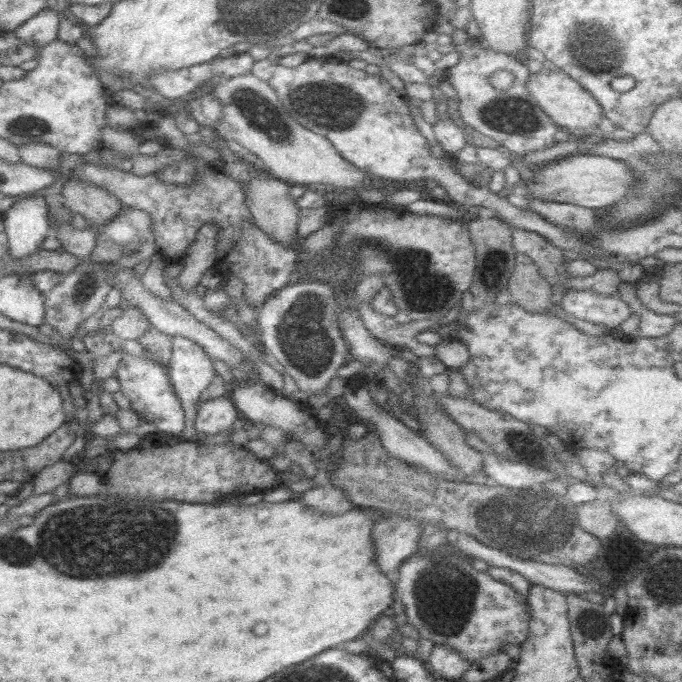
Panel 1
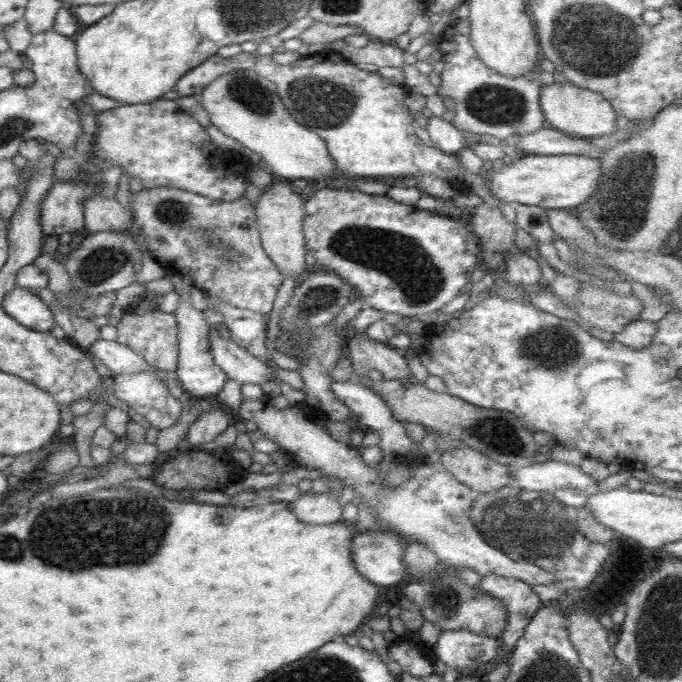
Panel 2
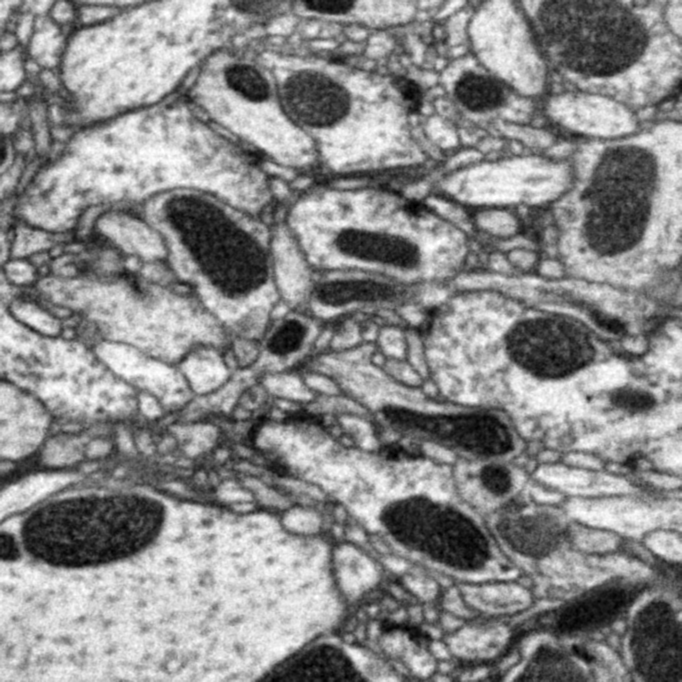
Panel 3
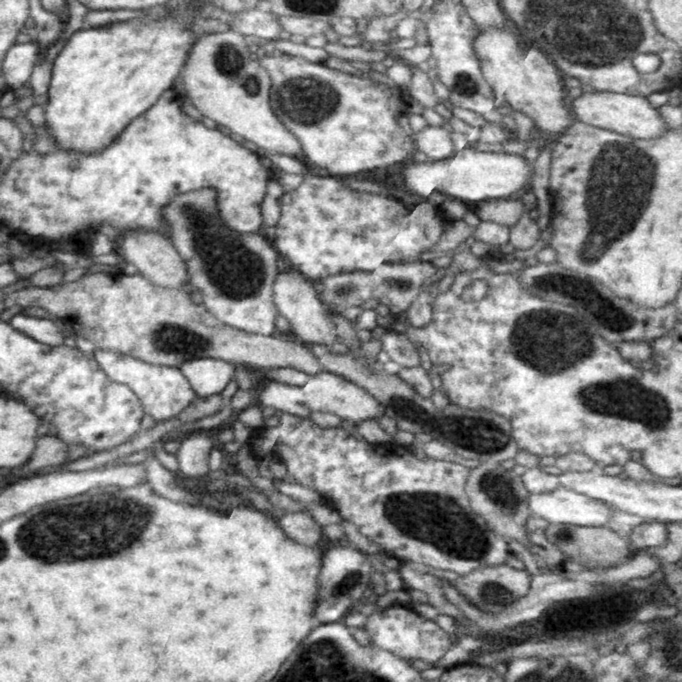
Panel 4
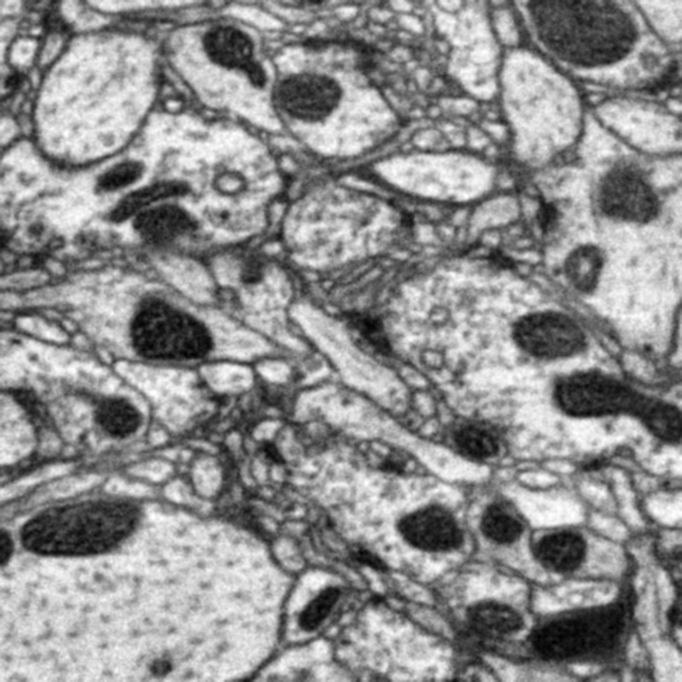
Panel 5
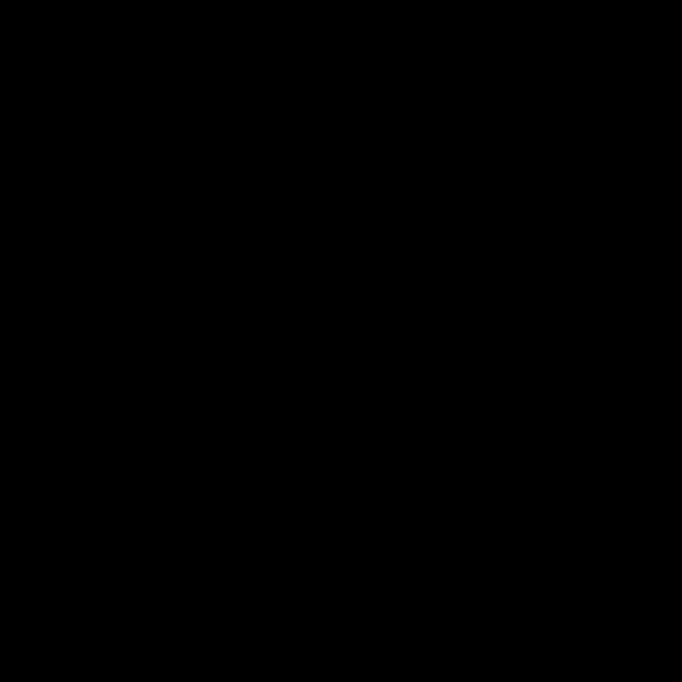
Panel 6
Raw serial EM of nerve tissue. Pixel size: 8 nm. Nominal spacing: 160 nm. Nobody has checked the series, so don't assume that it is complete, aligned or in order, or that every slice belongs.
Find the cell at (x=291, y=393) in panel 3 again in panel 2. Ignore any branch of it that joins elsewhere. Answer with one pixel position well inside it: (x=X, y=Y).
(x=239, y=366)

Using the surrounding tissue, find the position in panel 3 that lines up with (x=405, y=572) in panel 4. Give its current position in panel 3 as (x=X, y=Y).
(x=400, y=584)

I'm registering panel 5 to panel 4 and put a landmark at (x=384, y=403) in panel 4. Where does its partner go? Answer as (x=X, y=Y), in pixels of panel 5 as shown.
(x=381, y=409)

